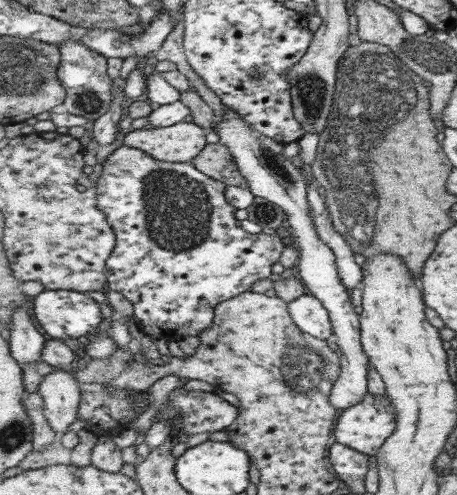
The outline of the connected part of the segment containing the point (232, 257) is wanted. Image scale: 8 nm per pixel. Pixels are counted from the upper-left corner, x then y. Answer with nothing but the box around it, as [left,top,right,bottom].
[96,145,285,344]

